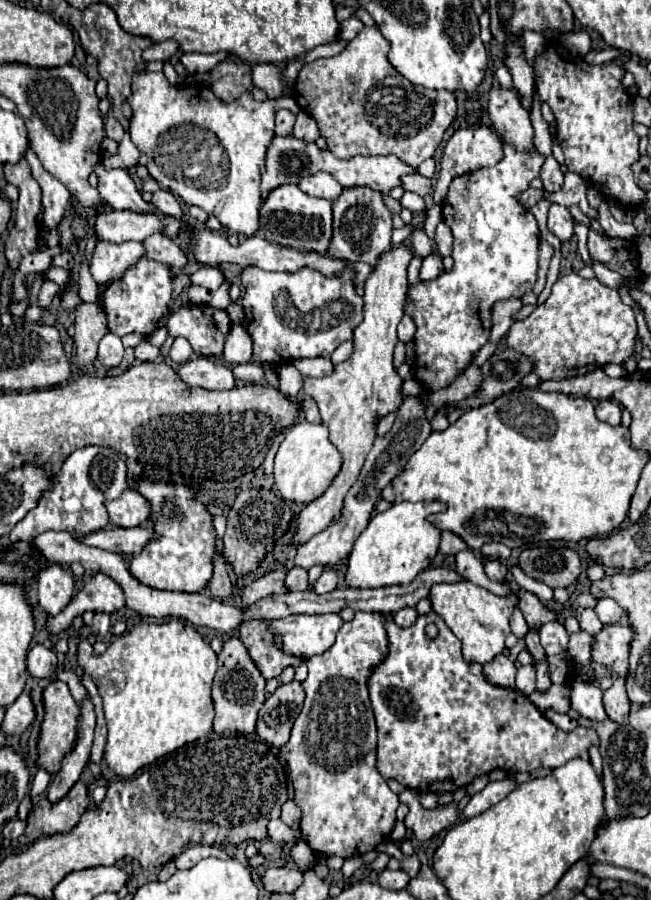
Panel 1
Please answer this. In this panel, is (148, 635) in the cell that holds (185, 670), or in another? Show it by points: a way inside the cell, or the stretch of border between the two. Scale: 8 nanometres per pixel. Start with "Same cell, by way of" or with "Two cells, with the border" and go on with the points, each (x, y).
Same cell, by way of (160, 660)

